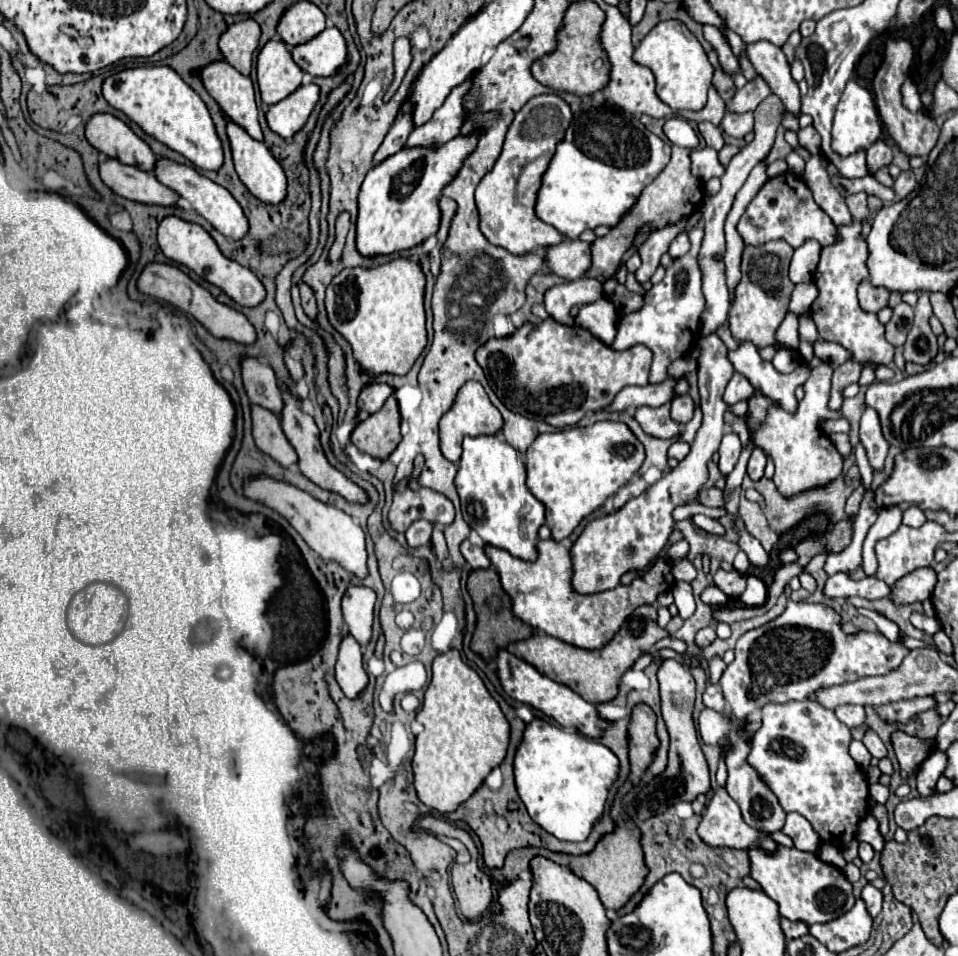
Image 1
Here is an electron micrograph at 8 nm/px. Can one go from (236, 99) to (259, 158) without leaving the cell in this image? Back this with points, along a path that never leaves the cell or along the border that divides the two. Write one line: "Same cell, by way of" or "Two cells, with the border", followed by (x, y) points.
Two cells, with the border (224, 115), (236, 122), (237, 125), (245, 128), (252, 138), (255, 138), (257, 141), (263, 141)

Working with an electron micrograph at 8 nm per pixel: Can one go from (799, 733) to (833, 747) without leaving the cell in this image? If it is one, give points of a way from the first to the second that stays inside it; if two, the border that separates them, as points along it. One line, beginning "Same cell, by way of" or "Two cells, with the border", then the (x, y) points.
Same cell, by way of (815, 740)

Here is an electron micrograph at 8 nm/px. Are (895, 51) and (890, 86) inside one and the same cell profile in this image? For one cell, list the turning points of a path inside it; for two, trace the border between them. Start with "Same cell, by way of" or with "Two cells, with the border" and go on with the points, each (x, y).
Same cell, by way of (889, 85)

